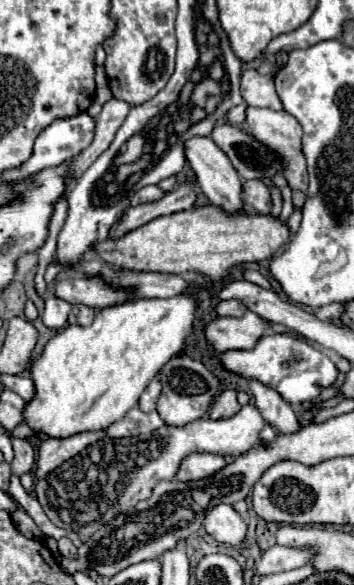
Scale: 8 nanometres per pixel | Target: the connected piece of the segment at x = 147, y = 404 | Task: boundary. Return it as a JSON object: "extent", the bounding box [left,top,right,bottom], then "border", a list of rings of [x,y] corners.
{"extent":[140,374,162,412],"border":[[[156,374],[150,384],[146,386],[146,390],[142,392],[140,396],[140,410],[144,412],[152,412],[156,408],[156,400],[160,398],[160,392],[162,392],[162,384],[160,384],[160,374]]]}

